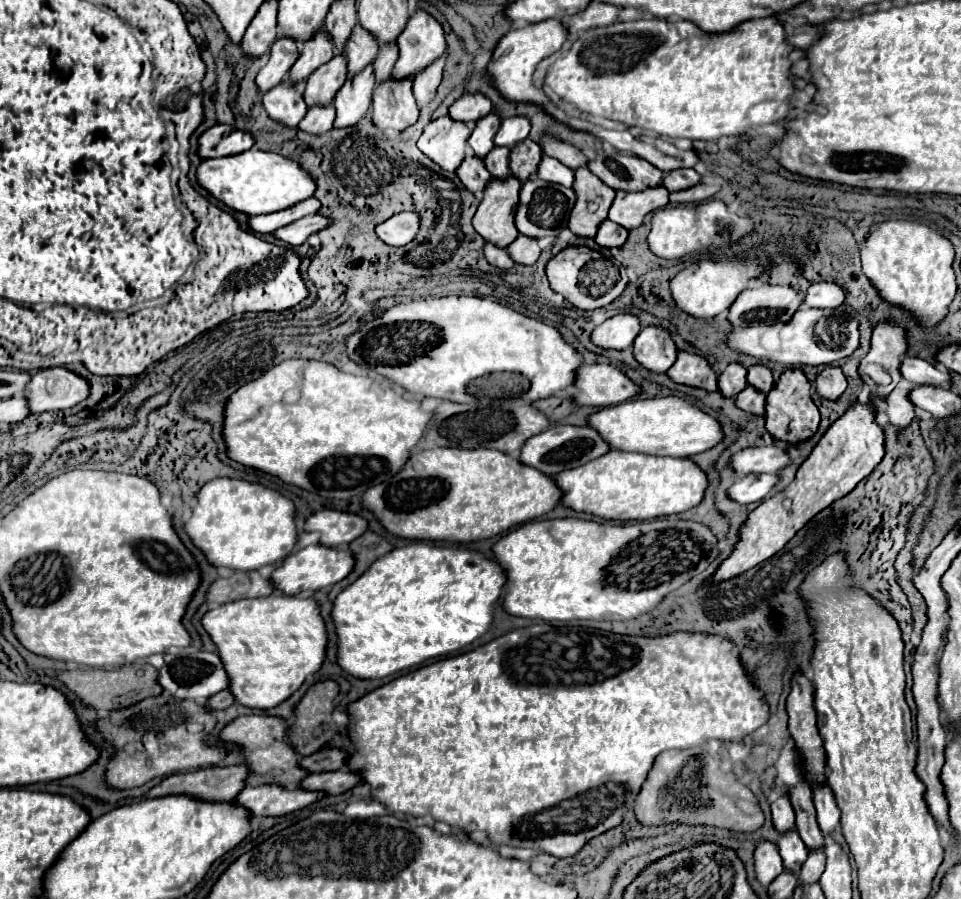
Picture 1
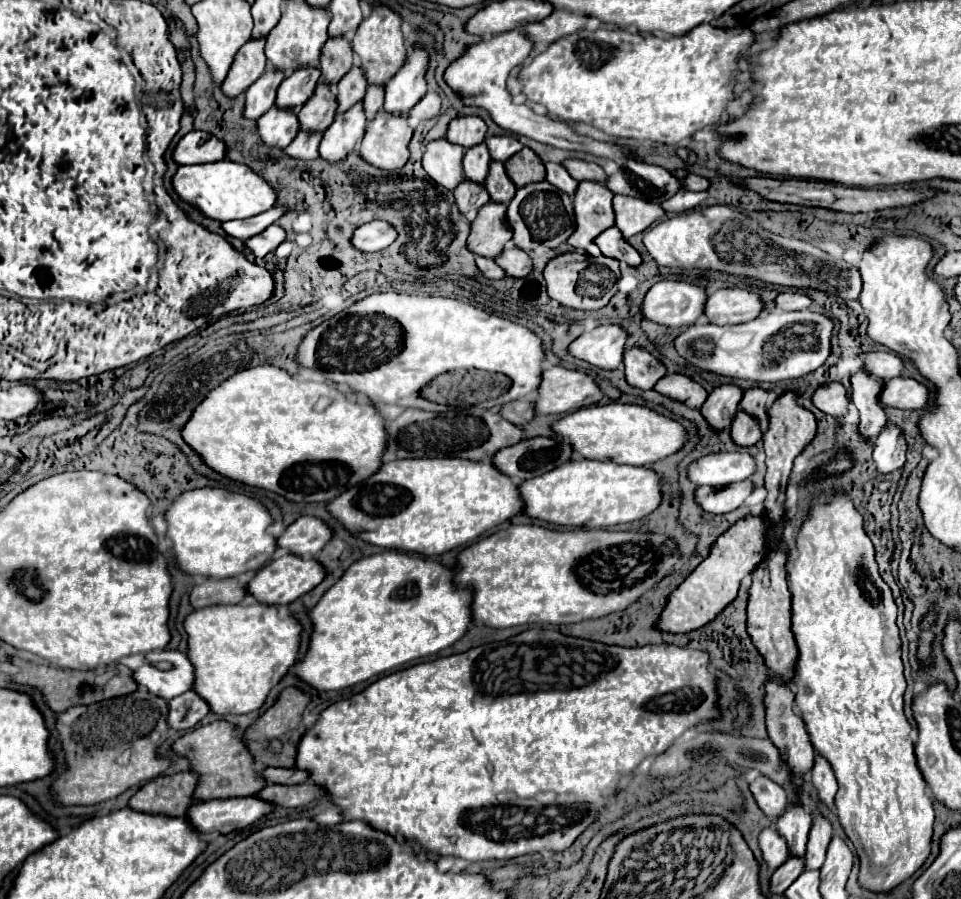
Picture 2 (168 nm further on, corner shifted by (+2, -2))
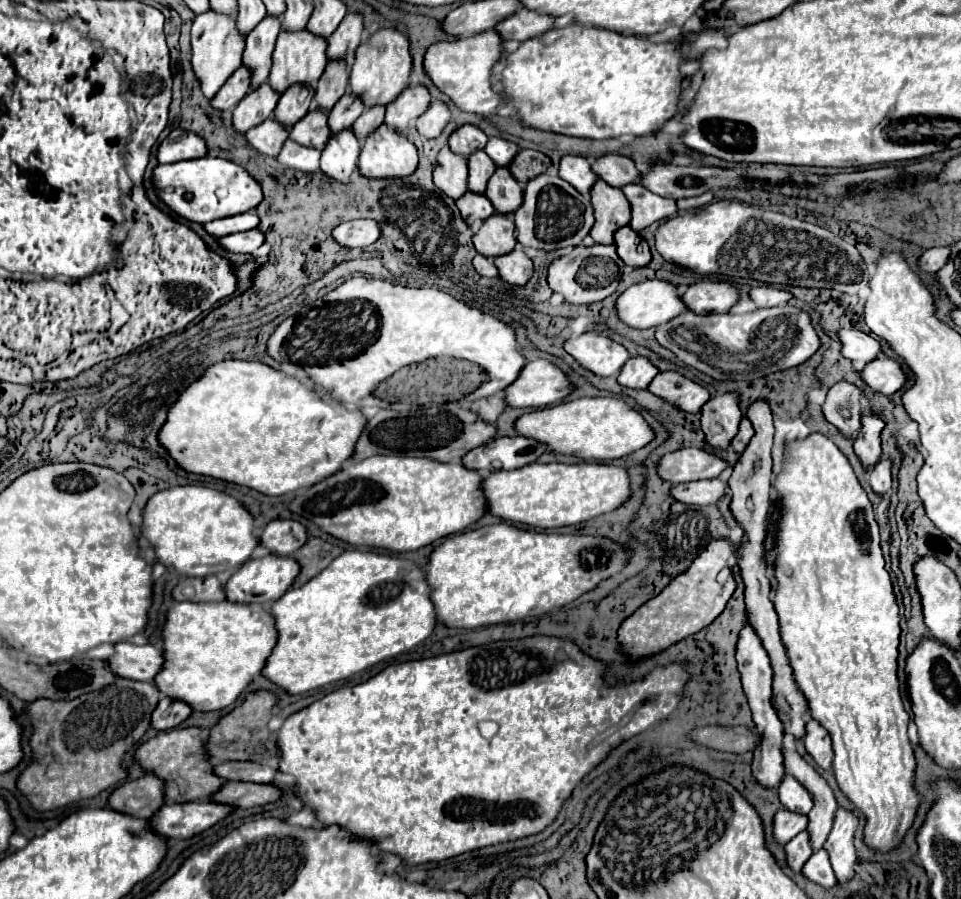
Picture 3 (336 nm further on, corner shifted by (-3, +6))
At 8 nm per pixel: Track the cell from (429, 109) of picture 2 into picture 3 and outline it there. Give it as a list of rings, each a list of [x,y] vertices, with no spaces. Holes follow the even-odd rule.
[[[433,101],[431,107],[425,111],[425,115],[421,115],[417,119],[417,131],[421,137],[437,139],[443,133],[449,119],[451,119],[451,113],[449,113],[447,105],[441,101]]]

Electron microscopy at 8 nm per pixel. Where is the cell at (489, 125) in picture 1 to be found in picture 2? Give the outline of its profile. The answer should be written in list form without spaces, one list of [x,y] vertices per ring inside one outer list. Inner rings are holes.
[[[480,143],[478,147],[470,147],[464,153],[464,175],[470,181],[484,183],[488,175],[488,165],[490,165],[490,155],[486,151],[486,143]]]

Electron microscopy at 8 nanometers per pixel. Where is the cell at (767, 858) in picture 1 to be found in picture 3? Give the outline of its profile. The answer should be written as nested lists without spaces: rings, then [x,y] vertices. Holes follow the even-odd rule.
[[[787,809],[777,811],[775,823],[773,823],[773,835],[781,845],[791,841],[797,833],[805,829],[807,829],[807,815],[795,815],[793,811],[787,811]]]

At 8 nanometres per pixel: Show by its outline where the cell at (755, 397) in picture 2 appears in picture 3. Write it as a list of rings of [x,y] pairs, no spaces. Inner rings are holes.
[[[757,401],[749,407],[747,411],[747,419],[753,423],[755,427],[755,435],[749,441],[747,449],[743,451],[743,455],[739,457],[737,465],[733,467],[733,473],[727,481],[727,485],[733,491],[733,499],[731,499],[731,513],[737,521],[737,525],[743,529],[743,535],[739,539],[739,569],[741,569],[741,579],[745,583],[745,603],[747,603],[747,613],[749,613],[749,621],[755,627],[757,635],[763,641],[763,647],[769,653],[771,659],[771,667],[773,667],[773,691],[779,691],[785,701],[791,707],[791,715],[789,715],[789,725],[787,725],[787,733],[791,733],[793,737],[801,739],[805,735],[805,721],[801,719],[803,707],[807,707],[805,697],[799,693],[795,681],[793,681],[793,671],[787,663],[787,655],[785,655],[785,647],[781,643],[779,637],[779,623],[777,623],[777,613],[771,601],[771,583],[767,577],[767,549],[765,549],[765,537],[767,537],[767,517],[771,511],[771,447],[773,447],[773,417],[771,417],[771,409],[765,401]]]

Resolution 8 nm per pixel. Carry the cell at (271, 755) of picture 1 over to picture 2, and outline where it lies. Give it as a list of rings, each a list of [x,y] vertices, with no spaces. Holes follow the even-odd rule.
[[[214,721],[210,725],[198,727],[192,733],[186,733],[182,739],[174,743],[174,751],[188,757],[194,769],[200,773],[196,799],[210,801],[226,797],[248,797],[258,795],[258,791],[266,787],[262,769],[256,767],[256,759],[250,755],[250,749],[246,747],[236,725],[228,721]]]

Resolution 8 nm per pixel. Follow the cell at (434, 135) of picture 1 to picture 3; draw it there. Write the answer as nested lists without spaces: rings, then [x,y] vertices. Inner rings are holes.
[[[449,147],[441,149],[435,169],[433,183],[439,191],[443,191],[451,199],[459,199],[467,191],[467,159],[449,151]]]

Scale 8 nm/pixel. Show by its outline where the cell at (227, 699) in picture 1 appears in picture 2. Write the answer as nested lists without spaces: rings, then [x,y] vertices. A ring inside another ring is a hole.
[[[186,691],[186,695],[174,697],[170,701],[168,723],[174,729],[192,729],[210,713],[208,703],[194,691]]]

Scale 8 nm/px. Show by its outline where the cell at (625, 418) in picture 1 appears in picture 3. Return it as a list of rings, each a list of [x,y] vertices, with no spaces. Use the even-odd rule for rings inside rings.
[[[617,397],[575,399],[525,413],[515,421],[515,431],[527,439],[531,437],[541,441],[549,453],[573,455],[585,461],[619,459],[645,447],[653,439],[653,431],[647,421]]]

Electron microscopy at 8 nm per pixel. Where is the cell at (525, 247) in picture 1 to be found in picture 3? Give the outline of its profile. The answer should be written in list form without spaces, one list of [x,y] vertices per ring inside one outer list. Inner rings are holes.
[[[517,247],[515,251],[495,257],[493,259],[497,271],[499,271],[499,279],[503,279],[509,285],[525,285],[531,277],[533,277],[533,263],[531,259],[523,253],[521,247]]]

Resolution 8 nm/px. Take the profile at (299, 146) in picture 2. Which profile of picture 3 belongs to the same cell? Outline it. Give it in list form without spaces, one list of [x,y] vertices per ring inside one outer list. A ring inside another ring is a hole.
[[[287,139],[283,143],[283,149],[281,149],[277,161],[295,171],[315,173],[315,171],[319,171],[319,157],[321,157],[321,153],[317,149],[307,149],[307,147],[301,147],[299,143],[293,143],[291,139]]]

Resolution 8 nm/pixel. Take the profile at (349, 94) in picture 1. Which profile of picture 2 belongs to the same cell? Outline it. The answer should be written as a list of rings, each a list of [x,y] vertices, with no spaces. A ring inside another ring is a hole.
[[[362,103],[350,107],[346,115],[336,115],[330,129],[324,131],[320,143],[320,155],[326,161],[340,161],[344,159],[356,145],[356,141],[364,135],[366,115],[362,113]]]

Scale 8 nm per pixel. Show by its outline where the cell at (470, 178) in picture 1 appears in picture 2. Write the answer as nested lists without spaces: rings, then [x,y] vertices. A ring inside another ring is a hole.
[[[464,179],[456,189],[454,189],[454,197],[456,197],[456,205],[462,213],[468,211],[478,211],[484,203],[490,201],[488,191],[484,185],[480,183],[470,183],[470,179]]]

